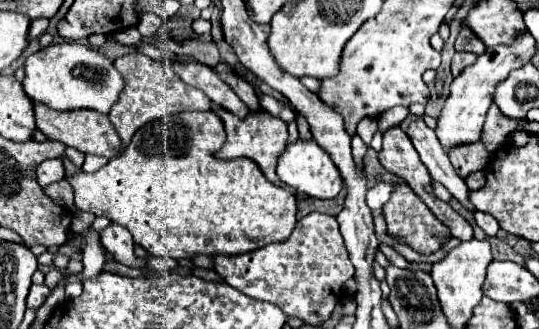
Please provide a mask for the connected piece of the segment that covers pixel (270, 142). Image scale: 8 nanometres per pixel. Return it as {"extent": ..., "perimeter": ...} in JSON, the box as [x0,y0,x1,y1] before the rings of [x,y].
{"extent":[212,102,288,186],"perimeter":[[[212,102],[212,112],[218,114],[218,118],[222,118],[222,124],[226,128],[228,140],[224,144],[224,148],[218,152],[218,158],[238,158],[238,156],[246,156],[250,160],[254,160],[262,174],[276,186],[282,186],[282,182],[278,182],[278,176],[274,174],[274,166],[278,164],[278,158],[282,154],[282,150],[286,150],[286,140],[288,140],[288,126],[286,122],[282,122],[280,118],[268,114],[266,110],[258,108],[258,110],[250,110],[246,118],[238,118],[234,114],[230,114],[228,110],[224,110],[222,106],[218,106],[216,102]]]}

